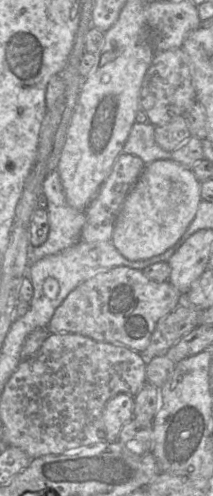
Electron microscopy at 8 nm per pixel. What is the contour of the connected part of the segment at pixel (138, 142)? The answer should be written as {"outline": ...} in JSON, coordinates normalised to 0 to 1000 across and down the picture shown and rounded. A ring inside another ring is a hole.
{"outline":[[[629,246],[573,306],[653,317],[681,333],[751,321],[798,321],[803,306],[761,300],[723,278],[728,254],[700,246]]]}

